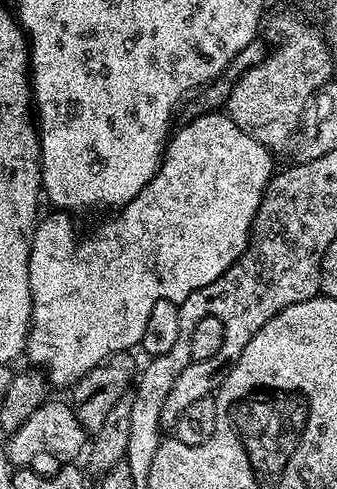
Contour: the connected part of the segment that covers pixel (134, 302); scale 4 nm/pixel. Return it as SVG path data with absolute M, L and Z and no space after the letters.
M208 110L203 114L171 133L154 178L115 213L116 220L98 225L80 241L76 241L73 217L67 212L53 211L53 216L37 223L28 267L32 324L28 328L26 357L37 364L32 366L43 373L49 385L74 385L106 357L135 349L154 302L173 300L180 306L191 301L193 292L210 286L248 249L259 204L274 175L274 156L223 111Z

